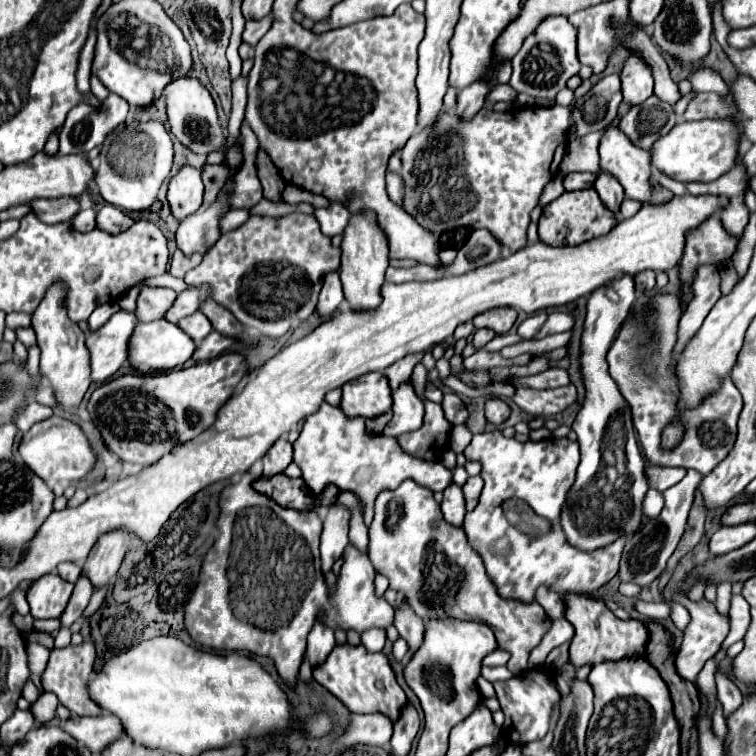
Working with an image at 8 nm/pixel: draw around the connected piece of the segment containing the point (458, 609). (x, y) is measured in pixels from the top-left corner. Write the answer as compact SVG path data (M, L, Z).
M403 480L395 490L385 490L377 494L375 500L375 516L369 528L369 560L375 570L389 578L389 586L397 592L403 592L411 604L411 608L427 620L431 618L459 618L459 620L475 620L485 622L493 628L499 648L511 652L511 660L507 668L519 676L527 670L527 658L533 646L541 642L545 632L551 628L551 618L545 614L543 606L537 602L523 604L515 600L503 600L493 582L485 574L483 562L477 552L467 544L463 528L455 528L443 520L439 504L433 500L433 492L425 486L417 486L413 480Z

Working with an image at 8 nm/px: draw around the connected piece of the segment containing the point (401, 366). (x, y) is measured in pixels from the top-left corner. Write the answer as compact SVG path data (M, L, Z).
M409 354L405 356L403 360L391 364L387 370L385 370L385 376L389 378L389 384L391 384L391 390L395 390L401 382L407 382L411 378L411 372L413 372L413 366L417 362L421 362L423 354Z

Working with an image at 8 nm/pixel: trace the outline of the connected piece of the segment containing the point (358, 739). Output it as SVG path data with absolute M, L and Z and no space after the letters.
M351 714L347 728L335 740L335 744L385 746L385 744L389 744L391 734L393 734L393 722L387 716L383 716L383 714Z

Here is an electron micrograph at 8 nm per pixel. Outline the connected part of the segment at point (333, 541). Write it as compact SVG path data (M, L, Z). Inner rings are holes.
M335 504L329 508L329 514L323 524L323 534L321 534L323 572L331 570L333 562L343 554L345 546L349 544L349 538L347 538L349 520L351 520L351 510L347 506Z

